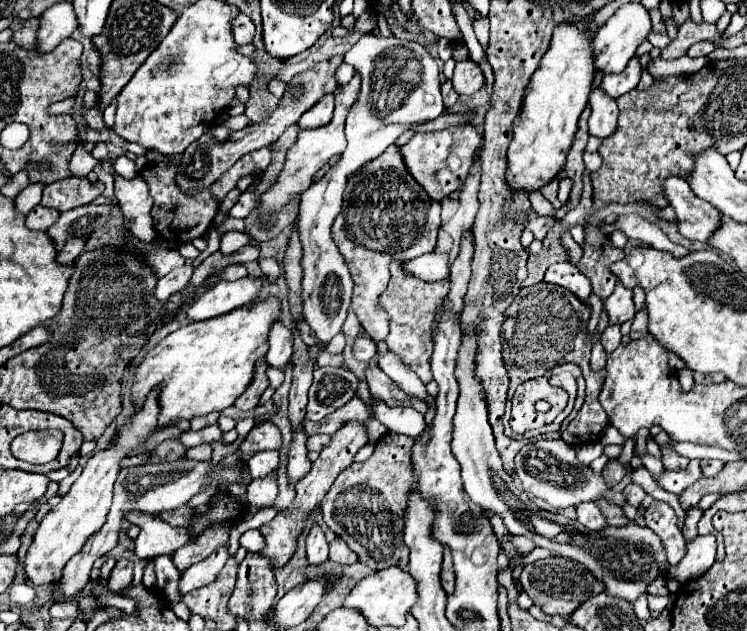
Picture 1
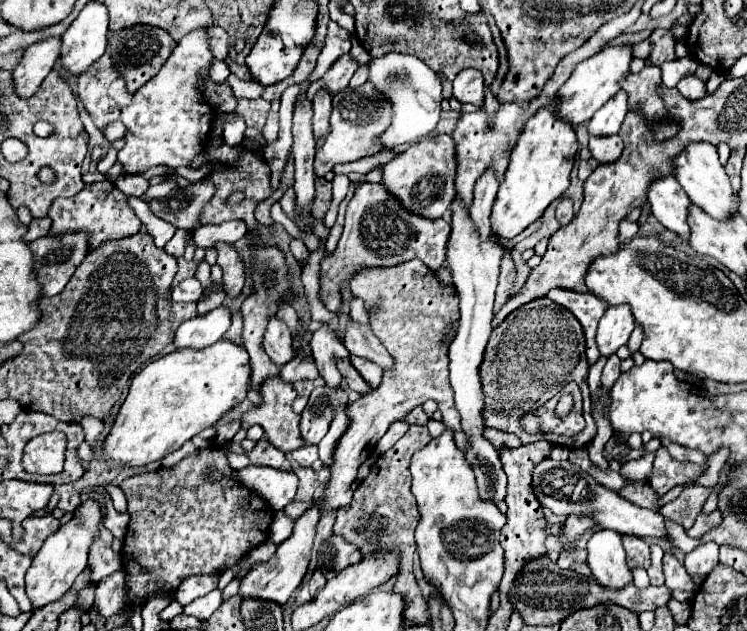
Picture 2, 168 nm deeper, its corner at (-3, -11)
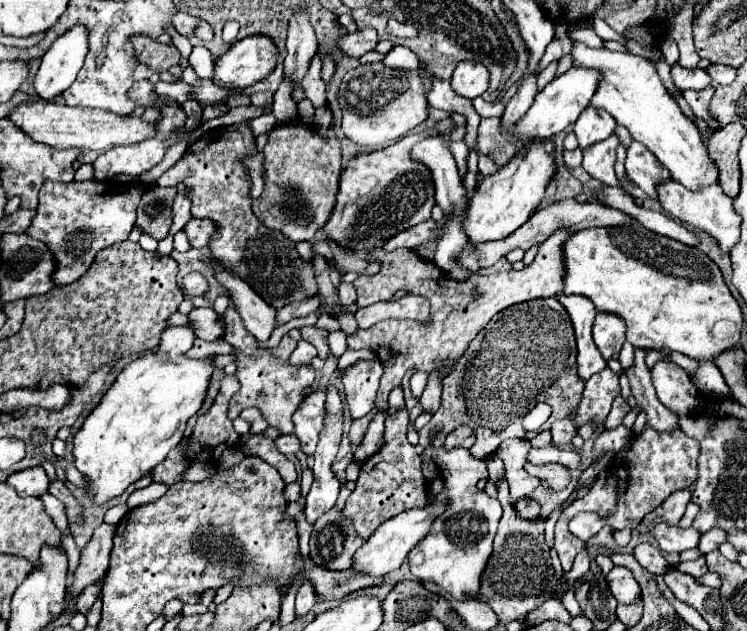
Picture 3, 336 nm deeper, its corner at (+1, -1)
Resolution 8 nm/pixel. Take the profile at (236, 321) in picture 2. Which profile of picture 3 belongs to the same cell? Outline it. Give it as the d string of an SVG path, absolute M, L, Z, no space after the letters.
M234 303L228 305L226 313L222 315L222 323L224 323L224 339L236 347L236 353L234 353L238 357L236 377L240 381L240 391L230 399L228 417L236 419L242 409L258 407L270 427L278 429L282 435L292 433L294 431L292 413L298 409L298 385L312 385L314 377L316 377L310 367L306 367L306 365L294 367L288 363L288 357L294 351L296 341L292 341L288 335L284 335L278 347L258 349L256 339L242 325L242 319L238 317Z

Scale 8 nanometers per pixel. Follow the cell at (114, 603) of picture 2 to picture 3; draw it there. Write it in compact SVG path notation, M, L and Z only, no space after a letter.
M94 583L94 585L88 585L80 595L78 595L78 599L76 599L76 607L78 607L78 611L80 613L86 613L92 605L94 605L94 601L100 597L100 583Z

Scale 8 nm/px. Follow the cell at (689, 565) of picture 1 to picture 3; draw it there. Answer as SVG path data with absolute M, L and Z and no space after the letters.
M716 527L716 529L710 529L710 531L702 533L700 543L698 543L696 549L700 551L700 555L706 555L706 553L718 549L718 545L724 543L724 541L726 541L726 531L722 531L722 529Z

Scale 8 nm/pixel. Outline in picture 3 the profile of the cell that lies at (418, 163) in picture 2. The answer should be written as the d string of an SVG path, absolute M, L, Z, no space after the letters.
M436 129L410 133L386 149L352 157L340 177L336 205L324 227L326 235L344 247L372 249L382 247L382 243L400 229L428 221L432 207L436 205L434 179L430 177L430 169L426 165L420 165L420 161L410 157L410 149L418 141L438 135L440 133Z

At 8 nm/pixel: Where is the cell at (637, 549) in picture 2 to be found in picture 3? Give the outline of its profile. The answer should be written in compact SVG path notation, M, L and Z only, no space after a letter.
M638 543L638 545L634 547L634 557L636 557L636 561L638 561L644 569L648 569L650 573L662 575L662 573L666 571L666 567L668 567L668 561L660 555L658 547L654 547L654 545L650 545L650 543Z

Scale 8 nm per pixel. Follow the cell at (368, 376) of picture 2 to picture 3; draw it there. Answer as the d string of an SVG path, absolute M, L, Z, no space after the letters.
M360 359L354 365L346 367L342 375L342 385L352 419L364 417L374 407L380 377L382 377L382 365L378 361Z

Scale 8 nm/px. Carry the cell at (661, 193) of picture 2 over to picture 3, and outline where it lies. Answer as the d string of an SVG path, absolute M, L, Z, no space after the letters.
M632 141L632 145L626 149L626 153L628 153L628 157L626 157L628 177L648 197L658 201L658 197L654 197L654 185L658 185L658 181L670 179L670 171L644 145L638 145L638 141Z

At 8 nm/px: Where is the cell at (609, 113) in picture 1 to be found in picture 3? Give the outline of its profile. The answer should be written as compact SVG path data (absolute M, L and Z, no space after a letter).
M612 133L606 141L600 141L598 145L592 145L590 149L584 149L584 161L582 167L598 181L620 187L618 177L614 175L614 163L616 163L616 147L618 147L618 135Z

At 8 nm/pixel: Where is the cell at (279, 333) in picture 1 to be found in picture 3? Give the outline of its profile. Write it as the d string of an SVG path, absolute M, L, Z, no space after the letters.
M218 265L216 277L228 289L228 295L232 297L244 321L244 327L258 341L268 341L276 327L276 309L272 305L266 305L266 301L262 301L262 297L258 297L258 293L254 293L242 279L222 269L220 265Z

